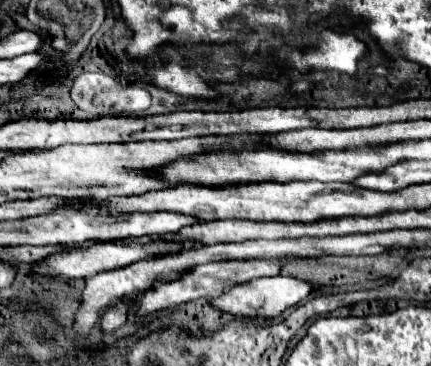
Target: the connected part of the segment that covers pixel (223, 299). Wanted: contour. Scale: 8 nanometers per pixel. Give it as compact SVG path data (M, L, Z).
M292 276L258 278L258 280L238 284L230 288L228 292L222 292L220 296L210 300L210 306L238 318L278 318L286 308L292 308L298 302L302 302L314 288L316 288L314 284L300 278L292 278Z

